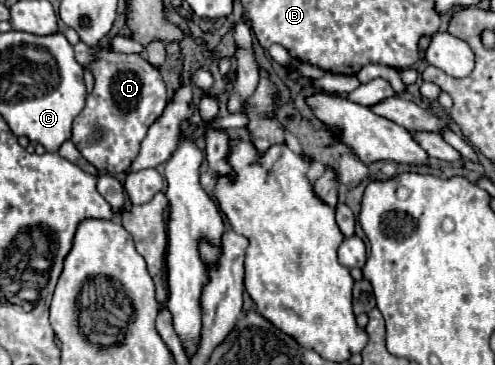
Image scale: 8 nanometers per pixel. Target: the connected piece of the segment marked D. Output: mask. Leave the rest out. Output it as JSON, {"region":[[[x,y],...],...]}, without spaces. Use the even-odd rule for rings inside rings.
{"region":[[[82,41],[74,45],[74,53],[76,61],[94,75],[94,91],[88,95],[86,107],[74,119],[72,143],[100,173],[116,177],[126,173],[136,161],[148,127],[166,107],[168,93],[164,79],[142,53],[118,53],[110,45],[90,47]]]}

